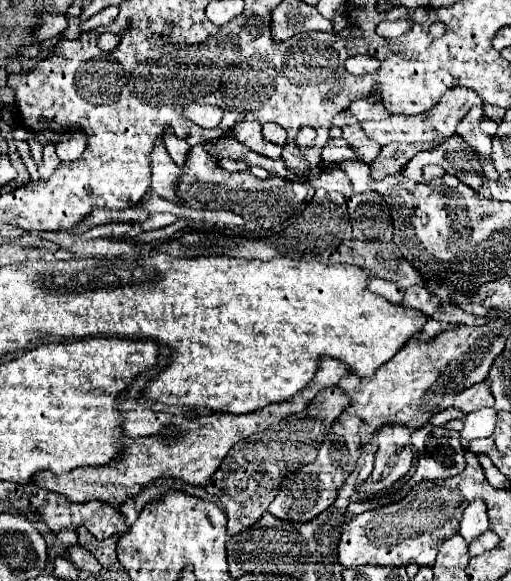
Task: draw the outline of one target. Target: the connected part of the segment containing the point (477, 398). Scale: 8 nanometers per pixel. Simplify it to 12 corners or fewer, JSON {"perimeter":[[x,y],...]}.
{"perimeter":[[489,382],[461,390],[453,408],[469,414],[493,406]]}

